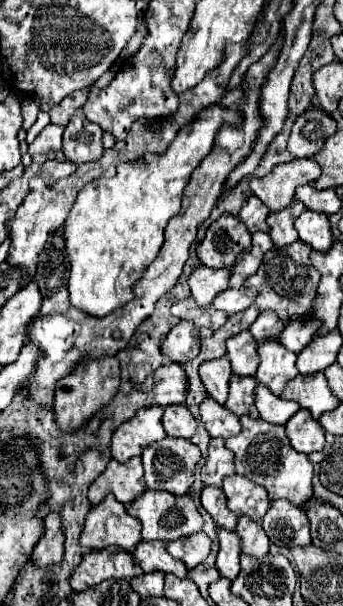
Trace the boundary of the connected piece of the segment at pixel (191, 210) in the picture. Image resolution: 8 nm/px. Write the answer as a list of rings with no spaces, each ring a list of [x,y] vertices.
[[[283,36],[277,38],[277,42],[271,46],[271,50],[259,60],[255,62],[245,76],[245,104],[241,106],[241,110],[245,112],[243,118],[243,132],[245,132],[245,142],[237,152],[225,152],[221,148],[217,148],[215,140],[215,150],[211,150],[211,154],[207,158],[203,158],[203,164],[199,164],[193,174],[191,174],[191,182],[185,188],[185,196],[183,196],[183,206],[179,210],[179,214],[175,218],[171,218],[171,222],[167,224],[165,230],[165,242],[159,250],[159,256],[151,262],[151,266],[143,272],[143,278],[139,278],[139,282],[135,282],[133,286],[133,294],[135,298],[131,302],[127,302],[127,306],[121,306],[119,310],[115,310],[115,314],[107,316],[107,318],[87,318],[87,314],[83,314],[77,308],[71,308],[63,314],[47,314],[47,316],[39,316],[35,320],[31,320],[29,328],[27,328],[27,336],[31,338],[33,344],[39,346],[41,354],[37,358],[37,372],[35,376],[27,382],[27,392],[31,394],[31,398],[37,404],[53,404],[53,396],[55,396],[55,382],[59,378],[63,378],[65,374],[71,372],[71,366],[77,364],[81,358],[85,356],[105,356],[105,354],[117,354],[119,350],[127,348],[135,328],[153,314],[155,302],[175,286],[177,278],[183,272],[183,266],[187,262],[187,252],[191,242],[195,240],[195,232],[197,226],[211,214],[211,208],[215,206],[217,198],[223,192],[223,184],[229,176],[229,172],[251,152],[251,146],[255,142],[255,134],[261,128],[263,120],[259,116],[259,88],[265,82],[265,74],[273,68],[275,58],[281,50],[281,42]]]

